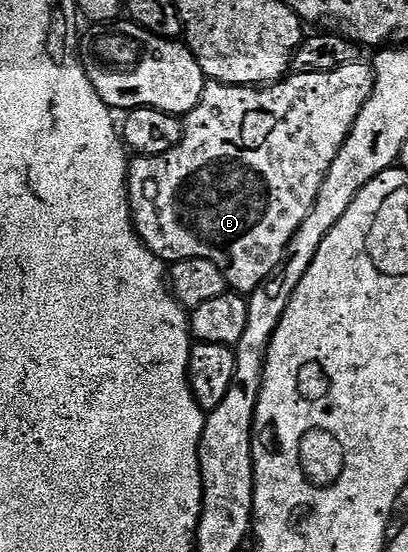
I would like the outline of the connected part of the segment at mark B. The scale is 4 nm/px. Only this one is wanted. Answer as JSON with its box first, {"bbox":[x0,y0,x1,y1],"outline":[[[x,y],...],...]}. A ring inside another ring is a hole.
{"bbox":[128,63,375,295],"outline":[[[357,63],[329,73],[296,71],[285,76],[284,80],[267,87],[224,85],[220,81],[205,84],[198,107],[194,107],[194,111],[190,111],[183,118],[184,138],[162,155],[157,157],[137,156],[129,164],[128,202],[132,204],[132,223],[136,227],[136,233],[140,236],[140,240],[144,242],[144,246],[165,263],[175,263],[186,259],[210,259],[210,263],[214,263],[222,271],[231,292],[241,295],[254,292],[274,271],[274,267],[280,265],[280,260],[284,258],[284,252],[290,239],[294,239],[294,231],[298,231],[298,227],[302,227],[302,219],[306,219],[306,215],[310,215],[310,211],[318,199],[322,179],[326,179],[326,171],[330,171],[330,163],[334,163],[334,155],[338,155],[338,151],[342,151],[342,143],[346,143],[346,135],[350,135],[350,131],[354,127],[354,119],[358,119],[357,111],[360,110],[362,102],[370,99],[375,78],[371,64]],[[354,77],[362,77],[362,90],[353,82]]]}

